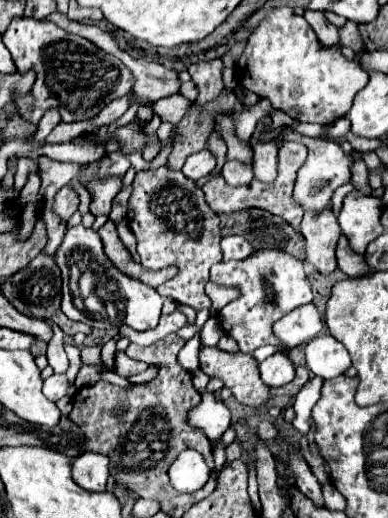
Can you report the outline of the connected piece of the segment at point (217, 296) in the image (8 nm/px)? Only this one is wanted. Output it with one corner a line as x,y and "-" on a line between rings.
209,283
209,285
207,285
207,295
209,295
209,299
211,299
211,309
209,309
209,313
211,313
211,317
217,317
219,311
221,311
221,307
223,307
227,301
239,297
239,291
237,291
237,289
227,289
227,287
217,287
217,285

